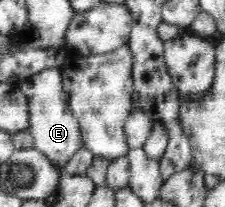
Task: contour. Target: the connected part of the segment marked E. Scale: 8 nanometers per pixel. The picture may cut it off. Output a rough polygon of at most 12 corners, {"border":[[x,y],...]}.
{"border":[[59,69],[17,84],[34,147],[64,169],[83,147]]}

